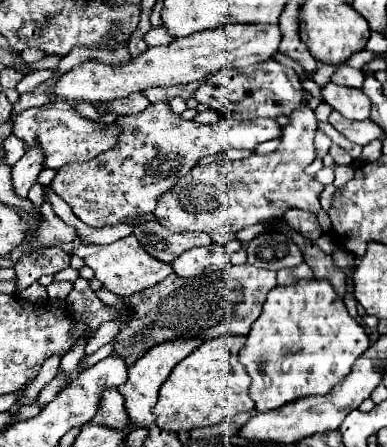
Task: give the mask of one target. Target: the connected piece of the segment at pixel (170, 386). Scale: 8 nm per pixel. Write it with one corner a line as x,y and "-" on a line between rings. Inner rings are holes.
226,333
204,341
196,351
182,359
164,381
158,393
158,403
154,407
156,425
164,431
192,431
196,427
210,427
224,423
238,413
252,411
252,399
248,397
250,379
244,371
244,365
238,359
240,349
244,347
242,335

